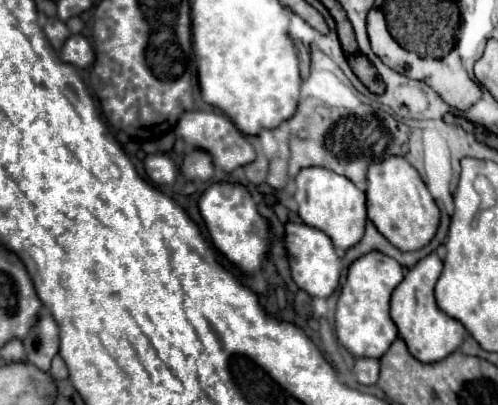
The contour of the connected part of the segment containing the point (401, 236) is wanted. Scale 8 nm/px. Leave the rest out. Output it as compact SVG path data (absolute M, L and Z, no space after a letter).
M388 157L368 167L368 219L398 249L416 251L426 247L440 225L440 209L420 173L404 157Z

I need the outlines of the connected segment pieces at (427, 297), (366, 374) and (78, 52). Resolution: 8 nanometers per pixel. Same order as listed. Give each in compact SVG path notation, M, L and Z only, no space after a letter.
M436 253L424 257L416 267L408 271L404 281L394 289L390 301L390 315L398 327L398 335L406 341L408 351L422 363L434 363L448 357L462 345L464 339L464 325L444 311L438 309L434 299L434 285L442 273L442 259Z
M356 359L354 375L358 383L374 385L380 375L380 361L378 359Z
M70 35L60 51L60 57L62 57L62 61L66 61L78 69L86 69L95 60L92 45L82 35Z

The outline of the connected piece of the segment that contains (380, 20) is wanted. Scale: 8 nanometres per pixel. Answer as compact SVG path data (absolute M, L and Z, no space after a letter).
M376 7L376 9L370 9L370 13L366 15L366 31L368 31L368 39L370 39L370 47L372 51L380 57L380 61L384 65L388 65L390 69L410 77L410 79L418 79L418 81L424 81L426 85L430 85L440 97L442 101L446 101L450 107L456 107L460 111L466 111L472 103L476 103L480 97L482 97L482 91L480 87L466 75L460 59L422 59L418 57L416 53L410 53L406 49L402 49L394 39L392 35L388 33L388 27L386 27L386 21L384 21L384 15L382 11Z

